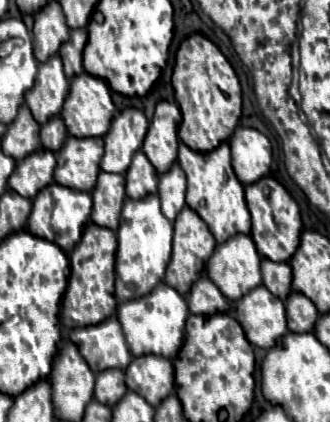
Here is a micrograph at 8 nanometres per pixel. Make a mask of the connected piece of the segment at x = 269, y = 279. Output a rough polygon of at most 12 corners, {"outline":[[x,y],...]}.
{"outline":[[263,257],[263,285],[281,301],[291,293],[289,263]]}

